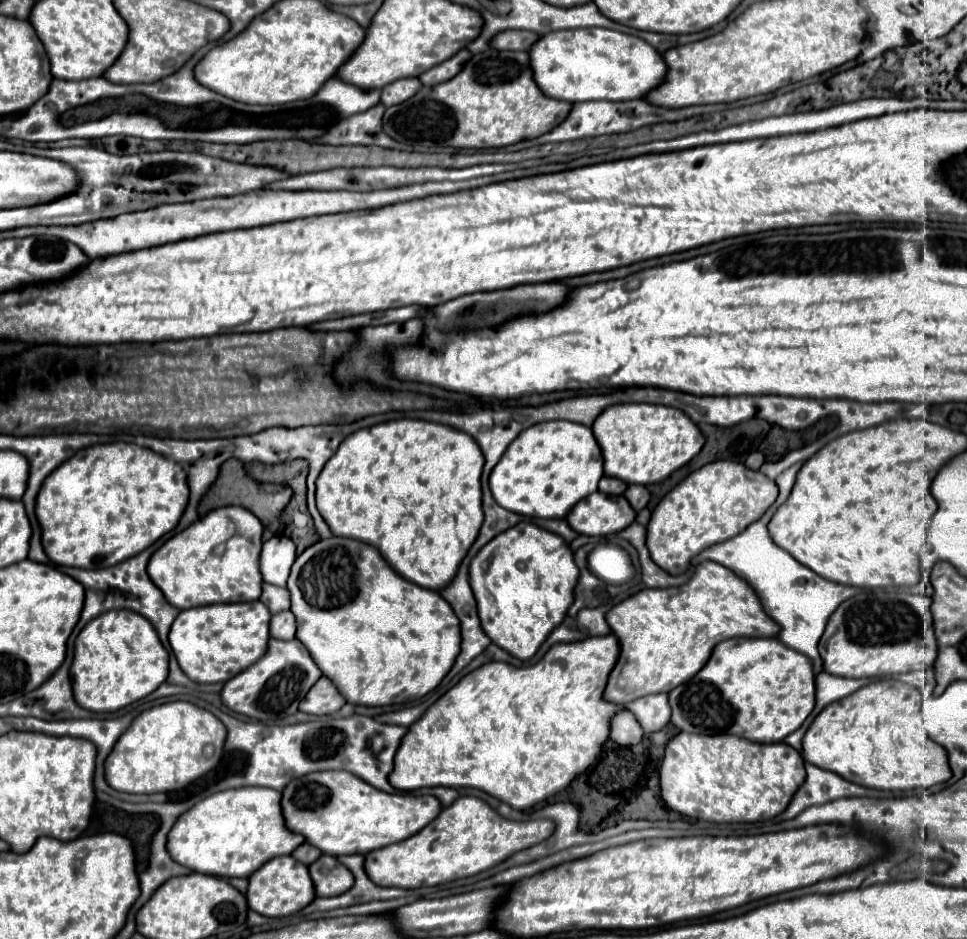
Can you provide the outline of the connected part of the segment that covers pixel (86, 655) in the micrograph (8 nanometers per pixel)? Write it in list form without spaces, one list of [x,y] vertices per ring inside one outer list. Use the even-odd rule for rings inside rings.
[[[106,611],[104,615],[92,619],[88,627],[76,639],[76,653],[72,663],[72,687],[74,699],[80,707],[94,713],[112,713],[118,711],[152,691],[156,691],[168,677],[168,651],[158,639],[152,623],[134,611]]]

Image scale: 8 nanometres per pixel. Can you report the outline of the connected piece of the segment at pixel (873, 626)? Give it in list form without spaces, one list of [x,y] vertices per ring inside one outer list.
[[[870,589],[844,601],[828,619],[820,639],[824,671],[840,677],[886,677],[894,673],[932,669],[938,657],[938,643],[930,613],[928,595]]]

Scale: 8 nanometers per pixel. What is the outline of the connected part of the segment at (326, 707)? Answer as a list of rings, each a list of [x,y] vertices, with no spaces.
[[[320,677],[318,683],[308,691],[308,695],[300,703],[300,711],[312,713],[312,715],[332,715],[340,711],[340,707],[346,703],[346,699],[338,693],[334,683],[326,677]]]

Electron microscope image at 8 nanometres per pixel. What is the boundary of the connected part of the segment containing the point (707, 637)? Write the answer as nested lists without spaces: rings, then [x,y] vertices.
[[[704,561],[692,575],[692,579],[672,589],[644,589],[630,599],[612,607],[606,615],[608,625],[620,639],[620,659],[610,673],[604,699],[610,703],[626,705],[650,693],[670,693],[674,687],[690,681],[712,655],[716,643],[732,637],[776,637],[780,627],[766,615],[756,591],[734,571],[714,561]]]

